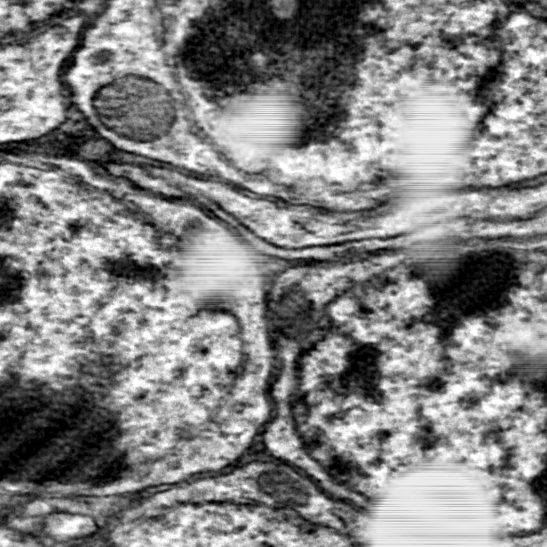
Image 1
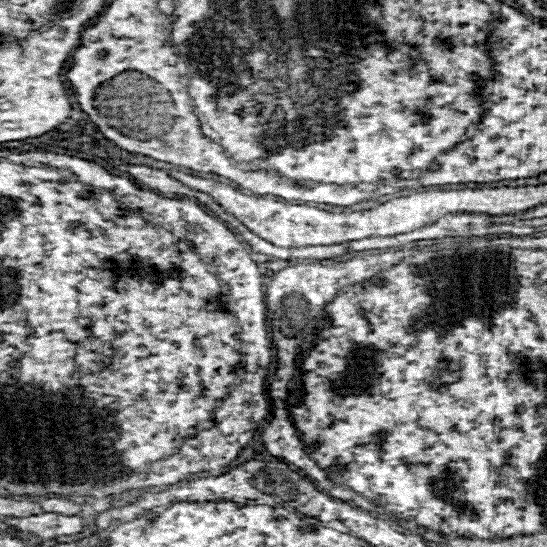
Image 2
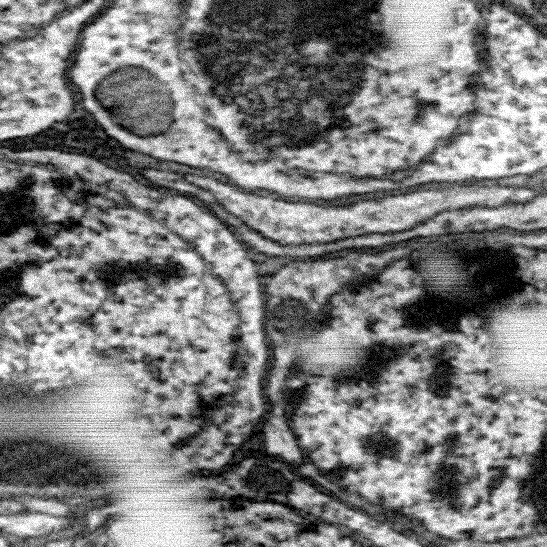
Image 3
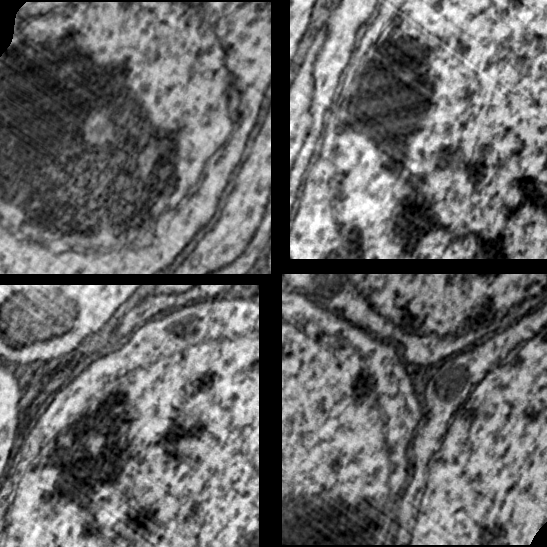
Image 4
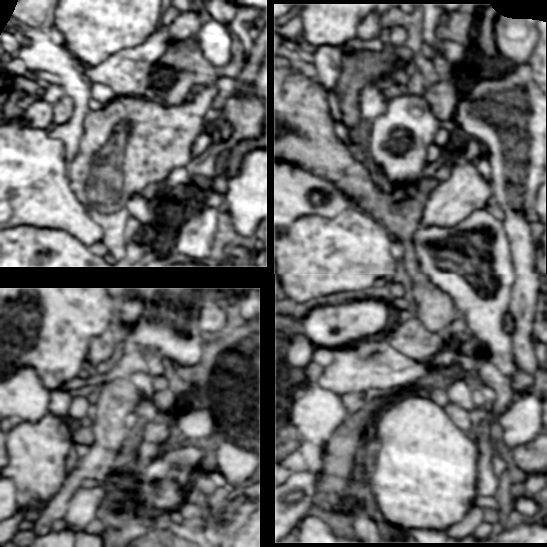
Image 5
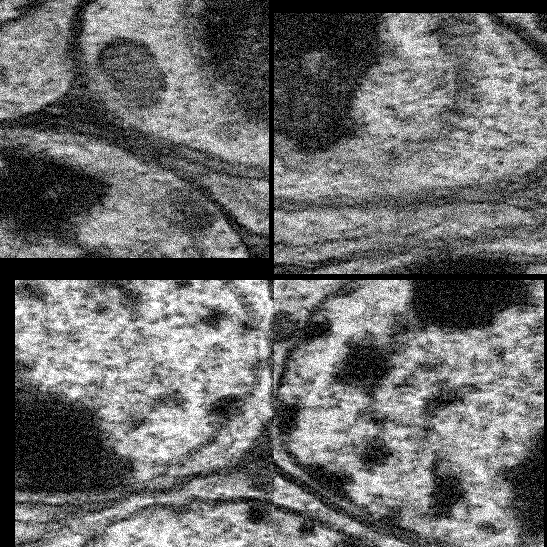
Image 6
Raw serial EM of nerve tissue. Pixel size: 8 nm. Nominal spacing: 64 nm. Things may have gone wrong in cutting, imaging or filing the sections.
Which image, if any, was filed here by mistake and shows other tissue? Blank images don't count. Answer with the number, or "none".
5

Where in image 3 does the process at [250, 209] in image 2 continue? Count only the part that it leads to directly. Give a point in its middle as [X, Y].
[290, 223]

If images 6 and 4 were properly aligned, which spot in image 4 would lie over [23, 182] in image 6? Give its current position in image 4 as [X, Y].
[73, 462]

